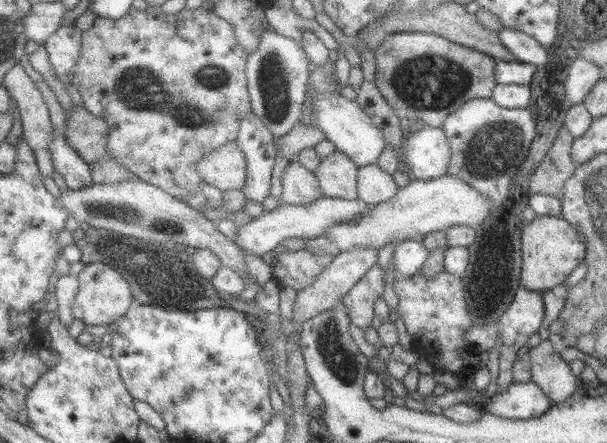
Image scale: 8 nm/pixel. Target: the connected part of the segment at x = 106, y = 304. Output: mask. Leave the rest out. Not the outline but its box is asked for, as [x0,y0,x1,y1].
[74,262,137,326]

